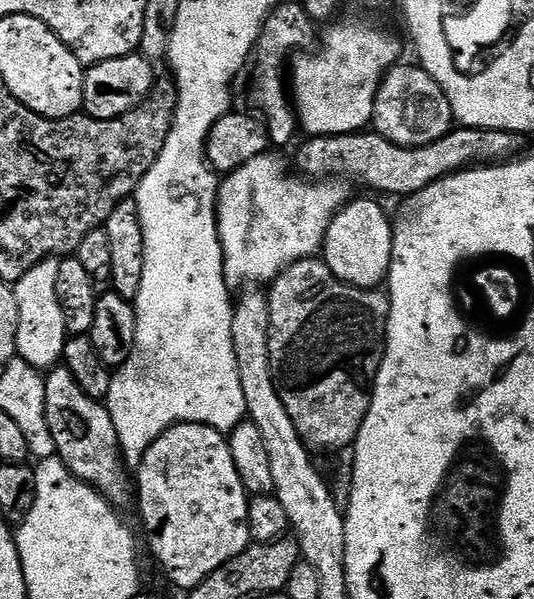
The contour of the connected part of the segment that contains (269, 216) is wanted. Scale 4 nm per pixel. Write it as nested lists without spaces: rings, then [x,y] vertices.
[[[277,154],[251,158],[251,162],[239,166],[239,170],[228,173],[217,190],[217,229],[225,255],[225,281],[231,290],[272,285],[277,275],[295,262],[316,257],[324,249],[329,223],[350,199],[344,183],[310,182],[292,171],[289,173],[284,162],[273,155]]]

